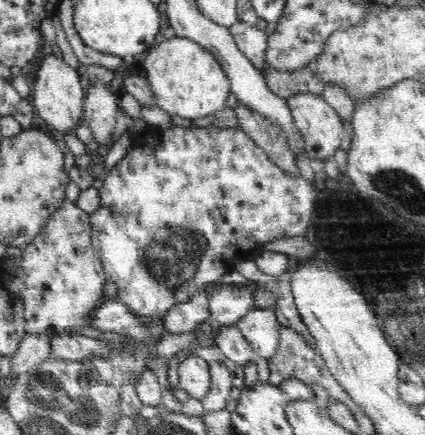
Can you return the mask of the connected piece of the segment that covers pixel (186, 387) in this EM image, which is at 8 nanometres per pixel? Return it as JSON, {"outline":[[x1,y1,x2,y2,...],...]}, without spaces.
{"outline":[[191,355,177,365,177,371,179,375,177,387,195,400,201,402,205,399,211,387,209,361]]}

